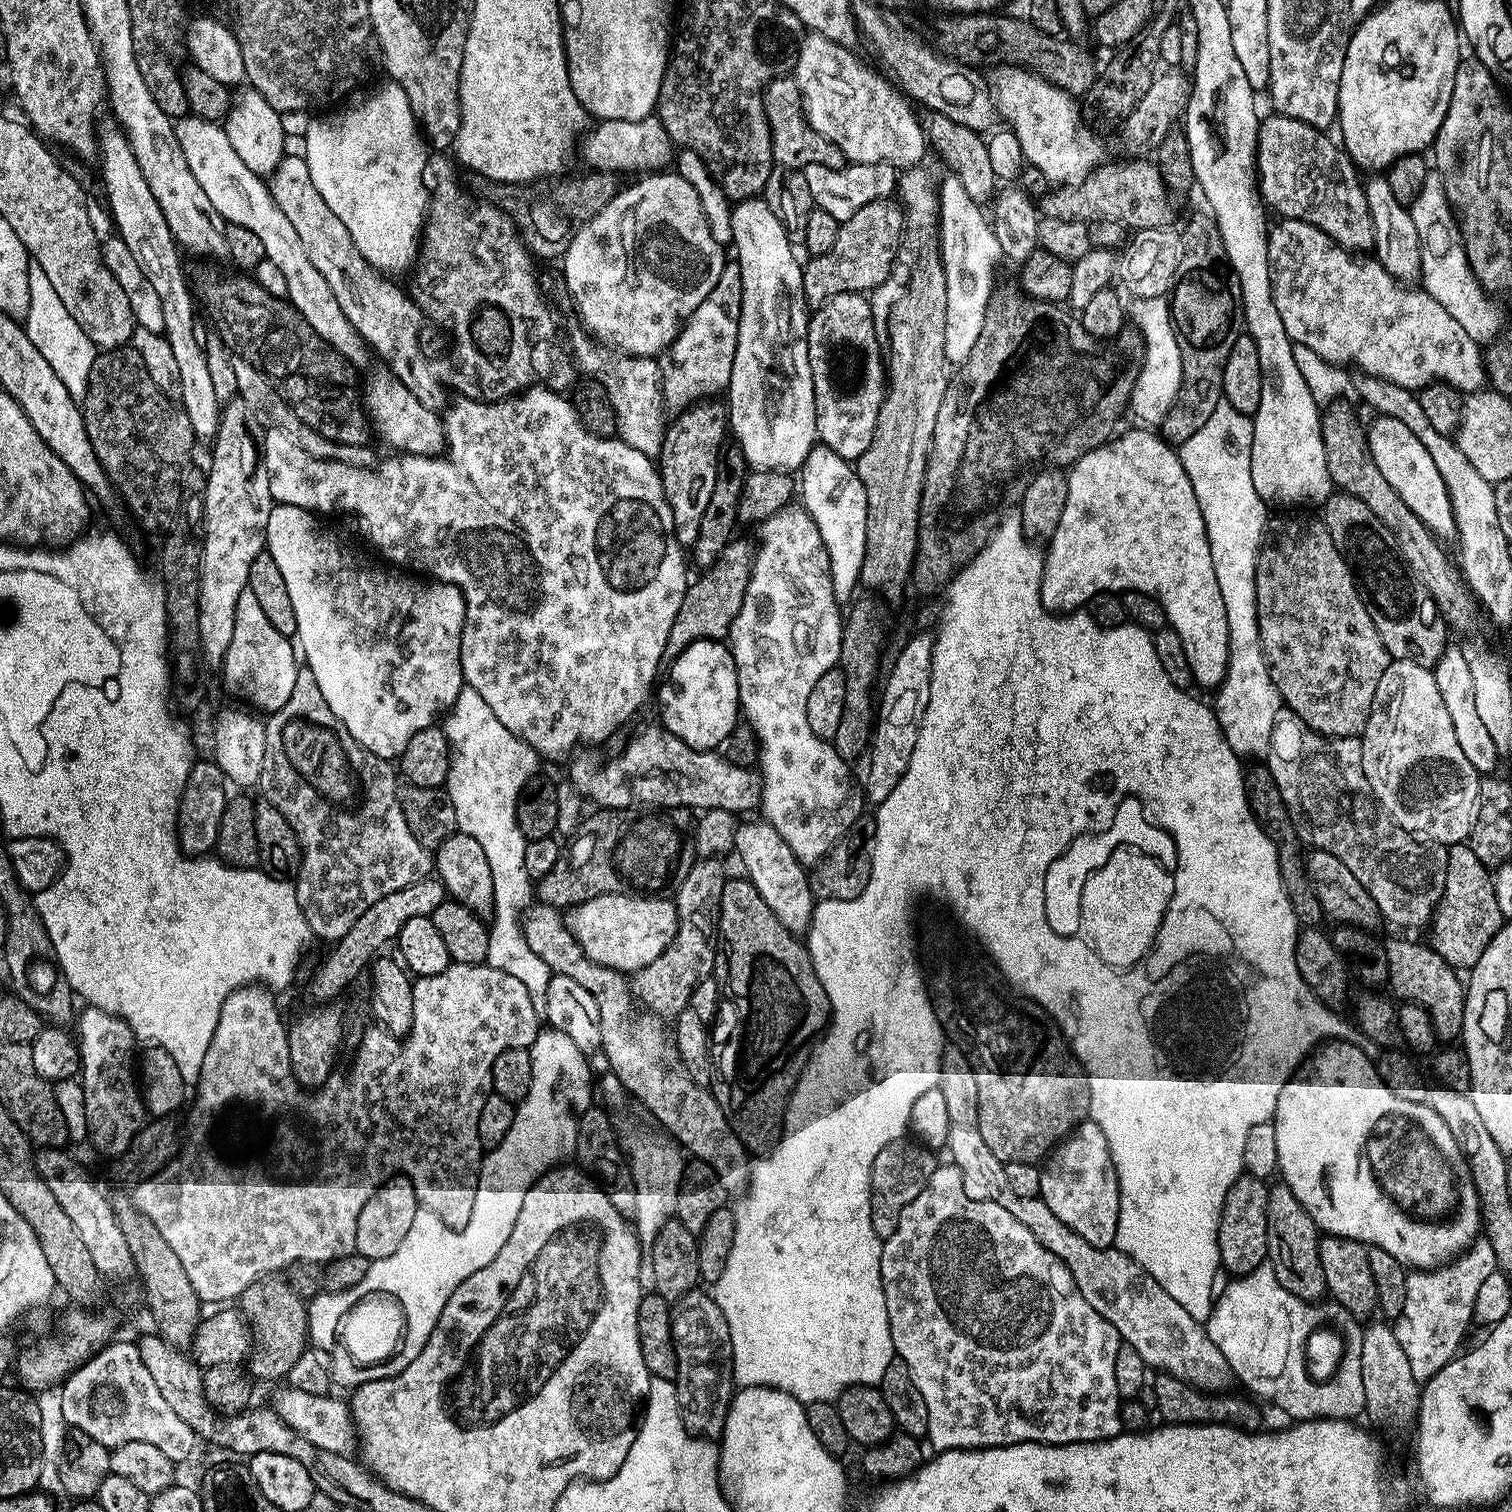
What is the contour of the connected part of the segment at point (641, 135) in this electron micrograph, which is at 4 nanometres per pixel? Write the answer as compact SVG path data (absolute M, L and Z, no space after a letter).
M655 114L645 120L601 120L583 137L584 160L598 172L651 174L667 169L674 160L674 145Z

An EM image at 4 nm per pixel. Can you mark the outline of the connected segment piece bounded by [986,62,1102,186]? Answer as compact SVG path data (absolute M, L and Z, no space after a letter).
M1004 62L991 70L993 72L987 73L986 79L996 101L996 111L999 119L1005 120L1008 123L1005 125L1018 138L1025 161L1038 166L1038 170L1046 174L1049 185L1052 186L1075 184L1078 180L1086 179L1101 163L1102 157L1100 157L1100 144L1096 141L1095 134L1080 121L1080 112L1076 109L1077 101L1058 86L1013 63Z

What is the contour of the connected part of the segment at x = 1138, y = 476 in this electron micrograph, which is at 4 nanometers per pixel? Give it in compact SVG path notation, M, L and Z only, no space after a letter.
M1136 426L1133 432L1122 432L1115 438L1109 439L1107 444L1090 450L1085 456L1078 457L1076 463L1067 469L1068 493L1066 494L1066 506L1062 510L1058 530L1054 530L1052 539L1047 545L1047 548L1049 547L1048 552L1046 548L1044 576L1040 579L1040 600L1049 612L1067 614L1083 609L1088 601L1098 595L1099 592L1107 592L1110 586L1116 586L1112 584L1120 584L1119 591L1121 593L1145 592L1146 595L1152 596L1162 605L1167 623L1176 631L1178 638L1182 638L1182 650L1186 650L1186 658L1190 662L1193 681L1197 685L1201 684L1204 688L1219 689L1221 682L1224 681L1224 675L1228 673L1226 606L1222 606L1222 590L1218 590L1218 578L1214 578L1214 562L1210 558L1210 546L1206 538L1206 526L1202 518L1202 510L1198 506L1198 498L1194 498L1194 486L1190 486L1190 478L1182 466L1179 451L1169 444L1163 435L1152 430L1145 430L1140 426Z

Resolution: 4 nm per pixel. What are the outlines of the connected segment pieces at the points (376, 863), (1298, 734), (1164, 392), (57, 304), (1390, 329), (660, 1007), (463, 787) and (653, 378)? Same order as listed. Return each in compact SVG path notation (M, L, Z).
M306 666L297 667L296 681L294 682L294 690L290 693L290 699L286 701L286 706L282 706L277 712L271 713L267 717L264 729L266 730L266 754L262 758L259 791L264 791L261 792L263 799L270 801L278 810L282 810L282 818L286 818L286 822L290 822L290 826L294 826L294 834L298 834L302 862L300 863L300 875L295 877L294 883L298 906L302 906L302 914L308 923L309 933L313 937L321 936L322 939L328 940L327 942L335 942L350 931L354 922L358 922L358 918L362 918L362 914L366 914L366 910L370 910L370 906L374 906L374 902L378 902L378 898L386 898L386 894L394 894L394 890L402 890L414 882L429 879L434 872L434 856L429 849L420 845L418 838L414 838L414 834L410 834L410 830L406 826L406 818L402 814L400 803L396 797L397 769L389 761L383 760L382 757L363 748L350 734L350 730L346 730L346 726L342 726L342 722L336 717L334 710L330 710L330 706L326 706L326 698L322 698L322 689L318 687L318 682L314 678L314 670L310 670Z
M1281 706L1274 718L1274 730L1270 734L1270 750L1266 757L1266 767L1269 774L1274 778L1277 790L1280 791L1280 799L1284 801L1284 807L1287 808L1289 816L1296 823L1296 833L1299 834L1301 841L1305 845L1310 844L1309 846L1313 849L1328 851L1338 858L1338 862L1343 862L1354 873L1354 878L1358 878L1358 882L1362 882L1362 886L1366 886L1370 898L1374 898L1380 915L1385 921L1389 920L1390 923L1397 924L1400 928L1418 928L1431 921L1436 911L1436 905L1440 903L1443 896L1444 883L1448 873L1448 848L1443 844L1425 842L1423 839L1417 838L1413 833L1406 831L1405 828L1399 828L1391 816L1382 814L1382 809L1377 804L1376 797L1372 794L1370 782L1362 770L1362 743L1357 737L1324 736L1310 726L1306 726L1306 722L1302 722L1302 718L1298 718L1298 714L1294 714L1287 706Z
M1162 296L1133 299L1131 303L1130 320L1144 340L1144 361L1132 391L1130 412L1141 420L1137 420L1141 425L1159 426L1166 418L1182 382L1182 354L1178 350L1178 338L1172 325L1172 310L1169 301Z
M29 263L30 274L30 306L28 315L23 321L25 332L28 333L30 342L38 346L42 358L54 366L54 374L62 378L73 399L77 402L83 401L86 394L86 386L90 378L90 366L94 366L94 358L98 355L98 348L92 345L92 340L85 328L74 319L74 317L63 306L58 298L57 291L50 286L45 271L35 263Z
M1285 220L1279 221L1280 225L1273 227L1268 234L1268 265L1270 266L1270 282L1272 283L1272 293L1274 294L1274 306L1278 306L1278 315L1282 318L1282 326L1286 326L1286 334L1293 344L1310 346L1314 354L1321 356L1327 364L1344 366L1353 364L1365 376L1376 376L1380 380L1388 380L1392 384L1397 384L1400 388L1409 390L1419 390L1427 384L1449 384L1460 391L1461 394L1469 394L1481 391L1485 387L1486 377L1484 374L1484 358L1481 345L1466 330L1462 330L1459 320L1455 320L1452 314L1434 302L1434 298L1423 287L1409 286L1407 283L1396 280L1387 270L1381 266L1379 260L1369 258L1369 260L1352 260L1353 253L1340 244L1335 244L1329 236L1320 228L1308 224L1305 220Z
M700 858L692 865L690 874L686 874L686 882L677 890L674 897L676 912L680 915L680 921L676 927L676 939L664 953L650 966L643 968L641 972L635 973L631 977L630 987L634 993L635 999L645 1004L647 1011L657 1018L675 1018L689 1007L692 999L692 989L696 987L698 973L696 967L700 964L700 955L704 952L704 944L711 945L714 940L714 929L717 927L720 918L720 903L722 902L722 890L726 873L724 873L724 864L720 858Z
M467 686L461 688L458 698L443 717L442 727L448 739L448 745L452 748L446 791L456 811L456 826L459 831L470 834L482 845L486 862L490 862L490 874L494 874L496 908L502 910L511 900L516 899L520 899L524 906L531 905L534 900L534 884L528 879L524 865L528 841L524 839L522 830L518 826L516 807L520 791L527 786L533 776L537 775L538 753L525 740L510 734L510 730L506 730L506 726L502 726L498 718L494 718L494 710L486 706L482 694L478 694L478 690Z
M583 331L580 332L572 336L571 359L579 371L581 368L585 372L585 377L598 381L602 390L606 390L610 406L616 415L619 439L642 454L659 457L666 435L666 405L661 365L656 365L657 361L651 356L630 356L626 352L597 342Z

